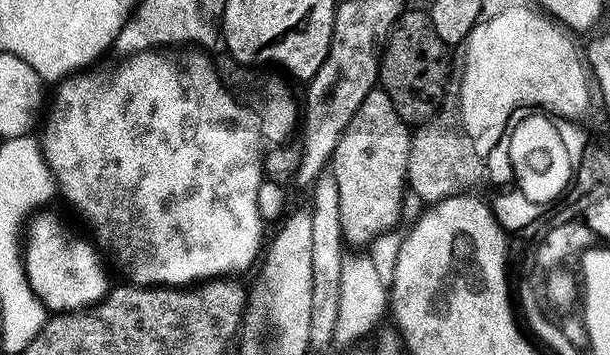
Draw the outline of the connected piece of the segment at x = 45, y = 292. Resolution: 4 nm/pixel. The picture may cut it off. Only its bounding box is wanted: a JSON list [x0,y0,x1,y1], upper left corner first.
[21,212,109,312]

